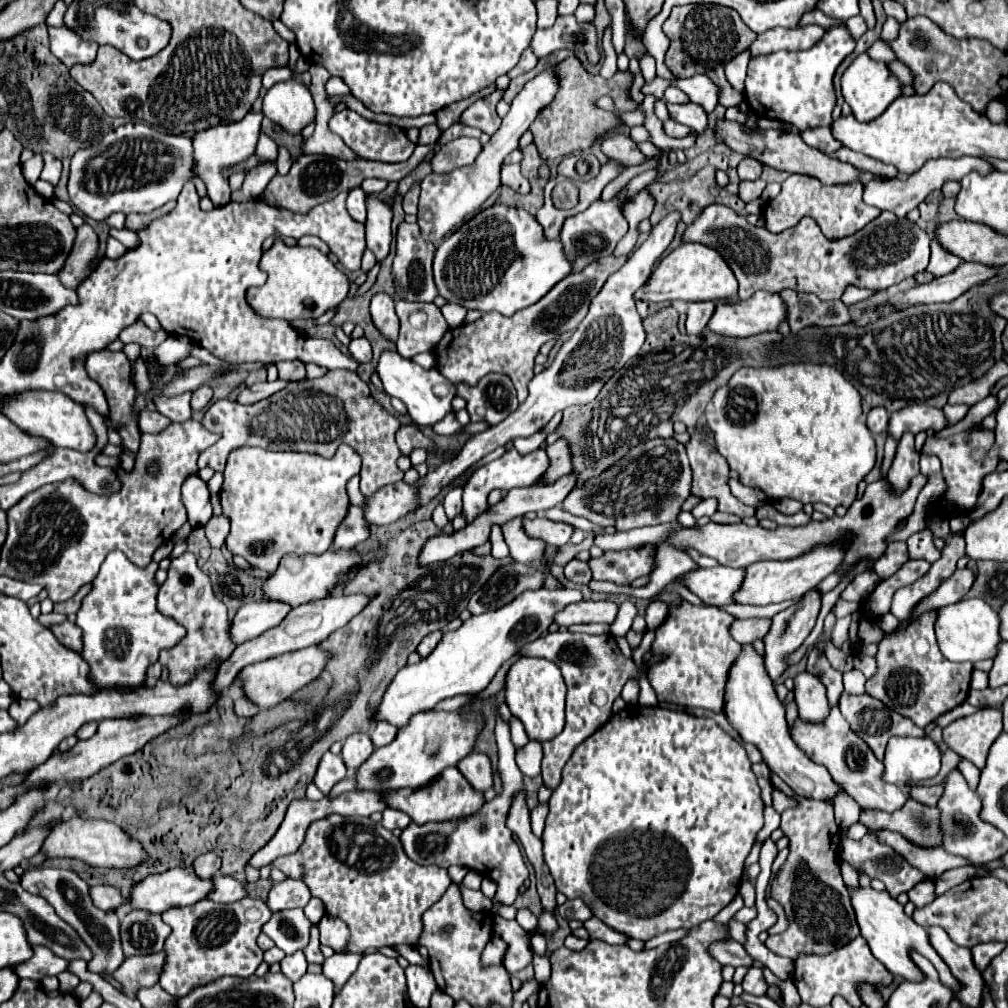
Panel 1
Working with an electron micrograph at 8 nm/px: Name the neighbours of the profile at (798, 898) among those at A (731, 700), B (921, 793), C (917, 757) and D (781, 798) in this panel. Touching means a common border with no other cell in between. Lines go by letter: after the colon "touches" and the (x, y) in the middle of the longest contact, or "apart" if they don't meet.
A: touches (811, 798)
B: apart
C: apart
D: touches (791, 807)

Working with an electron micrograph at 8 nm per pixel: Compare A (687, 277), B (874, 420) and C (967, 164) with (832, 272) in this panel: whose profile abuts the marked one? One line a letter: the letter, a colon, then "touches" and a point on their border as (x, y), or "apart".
A: touches (722, 257)
B: apart
C: touches (893, 213)

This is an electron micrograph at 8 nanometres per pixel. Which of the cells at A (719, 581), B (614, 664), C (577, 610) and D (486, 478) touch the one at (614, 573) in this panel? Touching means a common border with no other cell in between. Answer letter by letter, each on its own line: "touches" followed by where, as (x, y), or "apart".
A: apart
B: apart
C: apart
D: apart

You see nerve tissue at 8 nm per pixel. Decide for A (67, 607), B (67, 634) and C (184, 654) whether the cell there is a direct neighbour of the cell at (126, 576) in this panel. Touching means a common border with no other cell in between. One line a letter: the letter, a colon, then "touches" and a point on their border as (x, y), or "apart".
A: touches (83, 597)
B: touches (82, 636)
C: touches (172, 619)

